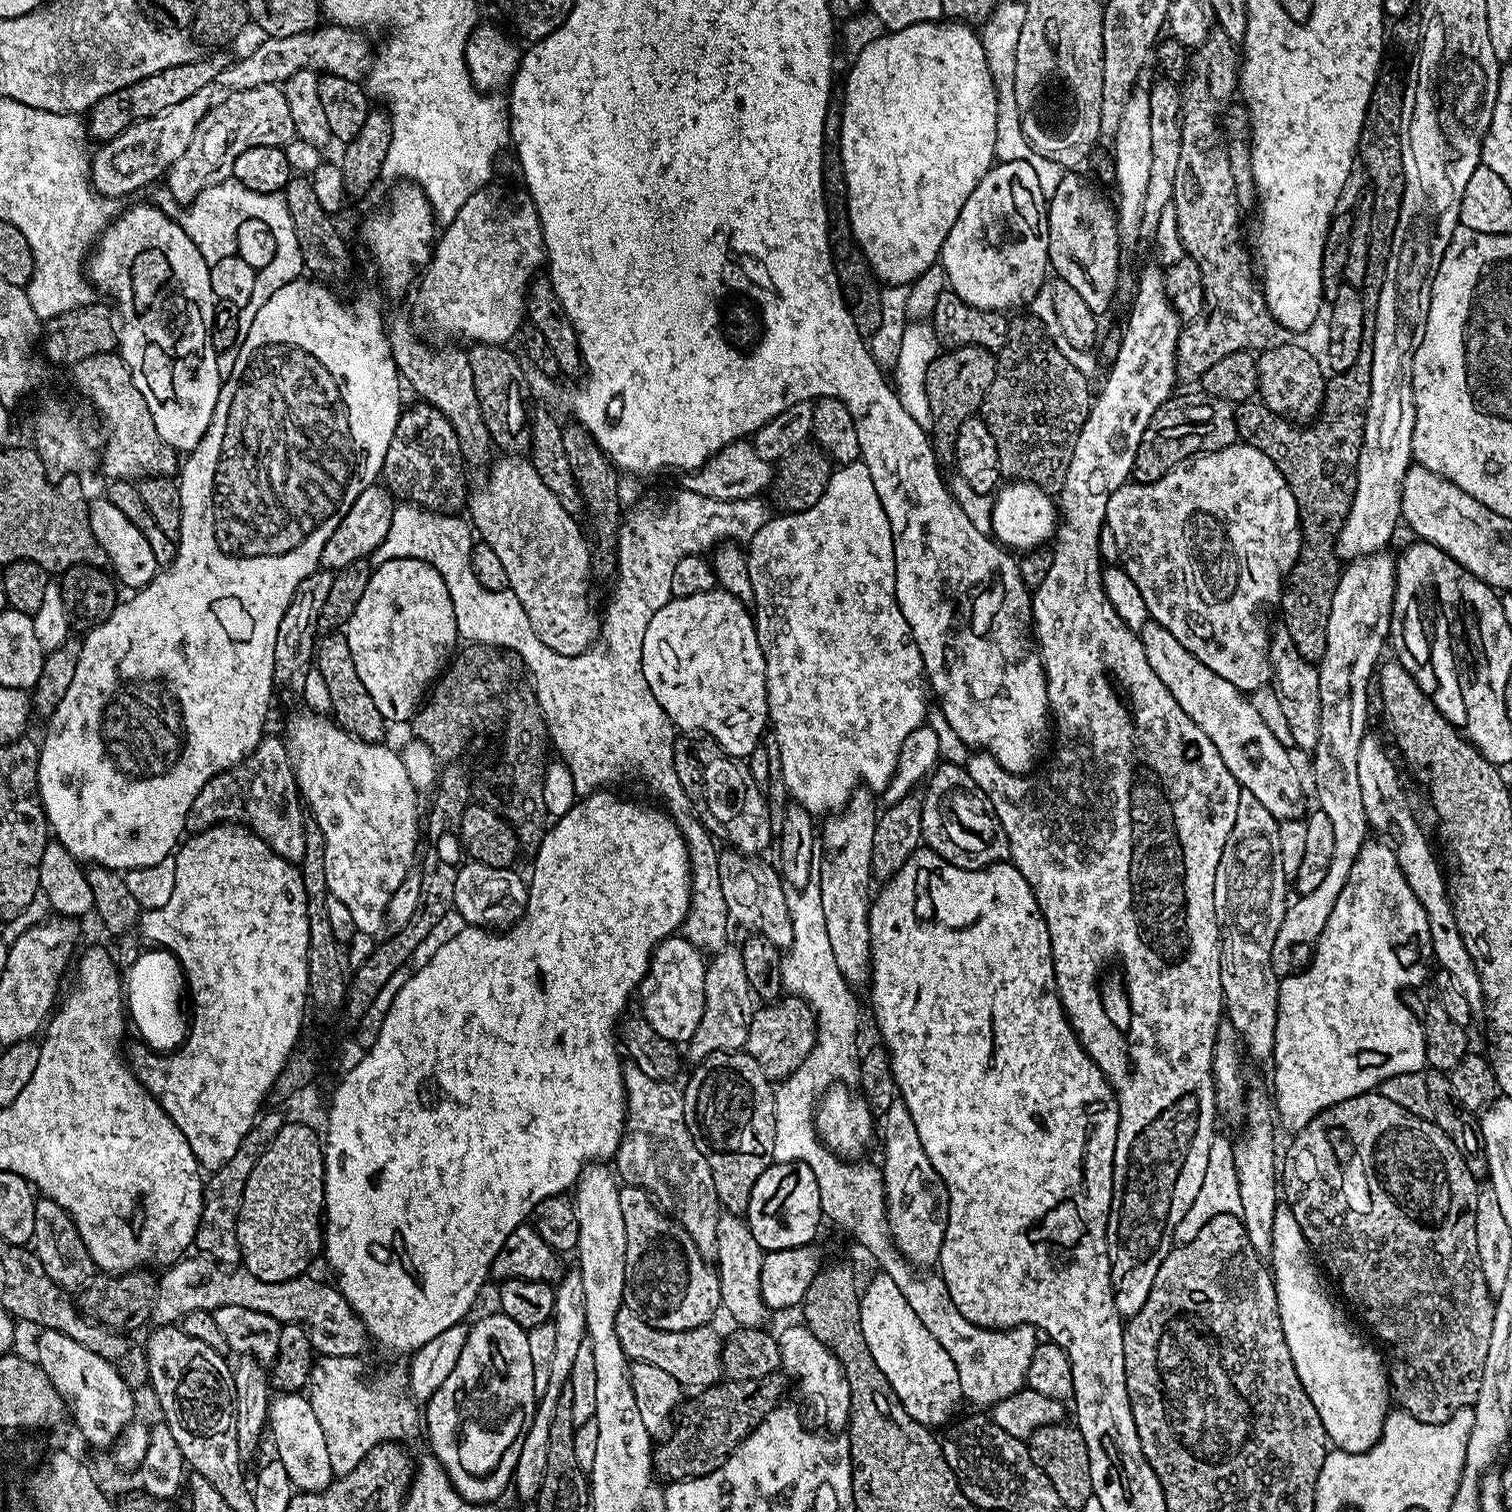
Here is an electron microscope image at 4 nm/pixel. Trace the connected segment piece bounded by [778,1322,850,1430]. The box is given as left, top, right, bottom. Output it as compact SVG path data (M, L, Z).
M797 1322L778 1332L780 1341L780 1366L789 1377L800 1383L800 1388L820 1407L820 1416L829 1424L829 1429L844 1430L848 1427L850 1414L850 1386L838 1358L827 1344L819 1341L810 1329Z

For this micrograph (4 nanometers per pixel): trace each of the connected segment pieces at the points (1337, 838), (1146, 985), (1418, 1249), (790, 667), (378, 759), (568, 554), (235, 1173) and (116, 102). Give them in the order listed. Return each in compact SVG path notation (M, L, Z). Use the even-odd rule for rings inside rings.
M1387 551L1374 552L1367 558L1351 561L1341 571L1338 590L1334 590L1334 602L1330 605L1330 622L1326 622L1326 650L1323 659L1318 662L1320 729L1311 759L1313 758L1312 772L1316 775L1316 800L1320 803L1317 804L1319 811L1324 812L1330 818L1330 826L1334 826L1334 854L1326 870L1326 878L1322 878L1322 883L1314 890L1296 898L1300 900L1293 899L1285 907L1282 926L1278 926L1278 938L1274 940L1276 949L1272 951L1272 956L1283 956L1284 968L1290 972L1294 968L1295 948L1299 944L1312 946L1319 940L1330 918L1330 910L1334 910L1334 902L1338 902L1338 894L1342 894L1342 886L1346 886L1350 878L1350 866L1354 866L1356 855L1360 853L1360 847L1366 843L1366 837L1370 832L1366 811L1362 806L1361 783L1358 782L1358 752L1364 736L1369 731L1368 683L1371 680L1373 683L1374 673L1382 660L1380 651L1389 643L1392 630L1392 607L1396 597L1396 560L1388 555Z
M1148 264L1140 272L1140 281L1136 284L1136 297L1133 298L1132 309L1128 312L1128 325L1124 330L1122 329L1120 334L1120 350L1117 352L1116 359L1111 361L1109 368L1112 369L1108 372L1104 386L1100 392L1098 390L1098 395L1092 401L1092 408L1076 439L1074 454L1070 458L1070 470L1066 470L1066 482L1058 493L1058 512L1062 517L1062 523L1058 528L1058 539L1054 544L1050 571L1046 573L1042 586L1038 586L1032 592L1034 639L1040 650L1040 658L1044 662L1044 676L1048 680L1048 711L1054 721L1054 740L1056 736L1061 752L1057 754L1056 761L1041 776L1007 772L990 753L983 750L973 751L966 765L973 785L979 789L988 805L994 810L994 814L1002 822L1002 830L1006 830L1006 838L1010 846L1010 863L1020 871L1022 878L1026 878L1046 918L1046 926L1052 939L1056 992L1060 995L1064 1015L1071 1022L1076 1037L1080 1039L1080 1044L1084 1047L1084 1052L1090 1054L1090 1058L1107 1078L1108 1085L1116 1095L1116 1101L1120 1107L1118 1138L1112 1167L1112 1205L1108 1215L1108 1257L1112 1267L1112 1293L1116 1303L1116 1312L1122 1318L1136 1316L1138 1310L1146 1306L1150 1286L1154 1286L1154 1277L1158 1274L1158 1266L1162 1266L1166 1254L1174 1246L1174 1230L1178 1222L1182 1222L1182 1214L1186 1214L1194 1198L1198 1198L1198 1190L1202 1190L1202 1178L1206 1178L1206 1162L1210 1162L1210 1146L1218 1134L1212 1059L1216 1045L1216 1031L1225 1006L1222 966L1220 965L1222 941L1220 923L1216 921L1216 907L1214 906L1214 878L1218 874L1218 862L1222 858L1222 850L1230 838L1230 830L1238 814L1238 798L1242 791L1234 774L1230 774L1226 762L1222 762L1214 742L1210 742L1210 738L1202 734L1202 730L1188 717L1186 710L1182 710L1182 706L1174 702L1174 694L1170 694L1170 690L1162 686L1162 678L1158 678L1158 674L1150 670L1150 662L1146 662L1146 654L1139 635L1125 624L1124 619L1116 613L1114 606L1108 600L1108 595L1104 593L1104 573L1102 563L1100 564L1100 532L1102 536L1106 528L1106 510L1110 502L1110 494L1114 494L1114 490L1129 483L1132 467L1138 458L1138 446L1142 446L1142 434L1146 434L1146 426L1150 426L1150 418L1154 418L1158 409L1169 400L1174 392L1172 387L1177 387L1178 384L1176 347L1182 331L1182 321L1166 294L1164 273L1165 269L1159 268L1156 264ZM1111 960L1117 960L1120 963L1120 972L1114 973L1112 980L1116 983L1117 994L1124 999L1124 1020L1119 1020L1108 1009L1108 984L1104 979L1107 978L1108 971L1112 968Z
M1363 1092L1354 1098L1324 1108L1306 1126L1291 1137L1292 1145L1288 1153L1282 1156L1282 1192L1289 1196L1290 1207L1302 1234L1308 1239L1308 1247L1318 1257L1323 1271L1336 1279L1340 1287L1339 1295L1349 1300L1356 1307L1358 1315L1364 1319L1363 1327L1381 1345L1388 1344L1387 1355L1390 1357L1390 1388L1403 1411L1410 1413L1418 1422L1444 1424L1454 1413L1463 1408L1473 1407L1482 1382L1483 1366L1489 1349L1490 1334L1494 1323L1494 1293L1486 1286L1482 1278L1482 1262L1478 1262L1478 1234L1476 1233L1476 1207L1478 1206L1477 1177L1470 1174L1468 1161L1452 1144L1452 1138L1443 1128L1431 1119L1415 1116L1395 1102L1390 1102L1379 1092Z
M863 459L839 465L833 471L822 498L818 498L814 506L801 512L773 515L762 526L762 530L758 530L758 534L754 534L746 544L748 577L752 587L752 600L754 605L756 604L756 608L754 607L756 633L758 642L762 646L762 654L766 658L766 694L768 695L770 732L776 735L776 748L780 751L778 772L784 775L784 784L792 794L791 799L816 818L827 817L833 810L847 804L853 792L861 785L873 793L883 793L885 786L896 772L902 742L906 742L906 734L910 734L910 730L914 730L919 724L925 723L930 711L930 705L928 705L930 688L924 675L922 654L914 642L914 634L906 618L902 618L902 610L896 601L898 570L894 566L892 527L886 510L882 510L880 501L882 492L878 487L877 477L875 480L872 475L874 475L873 469L867 468Z
M304 710L301 716L296 716L292 720L292 729L289 730L286 740L294 749L294 767L296 769L296 785L300 789L301 797L306 801L307 811L311 819L316 821L317 826L322 830L322 838L326 846L326 882L331 896L338 898L346 910L350 910L350 918L357 929L376 930L376 927L385 923L384 911L394 894L398 890L400 883L406 878L410 866L415 865L418 860L418 848L416 843L422 840L422 808L416 805L418 790L410 782L410 774L406 774L406 766L402 762L400 752L397 749L387 748L387 743L377 742L371 744L362 738L352 736L337 726L327 715L317 714L311 710Z
M504 454L501 455L499 458L501 459L500 461L498 461L499 459L497 459L495 463L493 463L491 467L487 469L486 475L488 475L488 481L486 481L485 484L482 485L476 493L474 493L473 491L471 495L467 497L466 512L467 515L468 513L472 515L472 518L470 517L471 527L474 529L475 535L479 537L483 544L485 544L486 546L490 546L490 550L494 550L494 554L498 554L498 562L502 562L502 570L506 570L507 587L518 598L518 602L522 602L522 610L526 610L526 614L530 618L530 626L534 630L534 634L538 634L538 638L542 638L542 642L546 642L546 646L550 646L550 650L554 650L555 652L557 652L558 654L562 654L563 656L577 656L578 654L587 652L589 648L593 647L593 645L597 643L598 637L601 635L602 632L601 617L599 615L596 617L596 612L594 609L592 609L591 602L588 601L588 579L593 579L594 576L594 573L592 571L592 557L594 554L593 549L590 547L589 541L586 539L586 536L586 541L584 541L584 536L582 533L580 533L579 526L576 525L577 517L571 512L567 512L567 510L565 510L565 508L562 506L562 502L558 502L558 498L554 498L554 490L550 490L548 487L546 487L546 482L542 482L542 478L538 478L538 470L534 470L531 459L525 458L523 455L520 454Z
M265 1111L252 1125L246 1137L239 1143L237 1153L230 1158L230 1161L215 1169L205 1181L202 1214L199 1215L198 1230L195 1231L193 1243L199 1253L223 1266L236 1266L241 1263L237 1216L240 1213L245 1184L250 1176L250 1171L254 1170L254 1166L257 1165L258 1159L277 1136L278 1130L286 1123L285 1116L283 1117L280 1113L267 1112Z
M207 56L182 66L170 66L166 70L162 70L158 74L150 74L122 90L114 90L114 94L106 94L106 98L99 100L87 113L87 131L93 137L96 135L97 141L110 141L119 132L130 127L132 123L160 114L168 106L177 105L178 102L190 98L192 94L197 94L203 87L215 82L218 74L221 74L230 63L229 57Z

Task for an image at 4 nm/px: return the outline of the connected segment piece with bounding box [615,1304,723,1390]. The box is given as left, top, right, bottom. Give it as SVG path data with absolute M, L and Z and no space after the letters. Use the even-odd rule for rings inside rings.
M625 1304L615 1314L615 1330L623 1353L635 1363L656 1366L670 1374L681 1387L707 1389L723 1377L723 1339L711 1325L684 1331L660 1331L639 1314L637 1309Z

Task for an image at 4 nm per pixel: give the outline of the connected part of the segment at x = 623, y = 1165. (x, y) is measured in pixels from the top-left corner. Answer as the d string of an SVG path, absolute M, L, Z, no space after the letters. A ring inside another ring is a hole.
M628 1062L624 1064L624 1132L620 1136L620 1144L614 1157L614 1172L625 1185L633 1188L645 1188L653 1200L679 1222L694 1240L700 1253L706 1258L716 1255L716 1239L718 1238L718 1218L722 1215L720 1199L714 1190L714 1178L710 1174L708 1160L702 1158L702 1150L694 1146L694 1138L686 1126L684 1117L684 1093L675 1083L667 1080L655 1080L642 1074L638 1066Z

